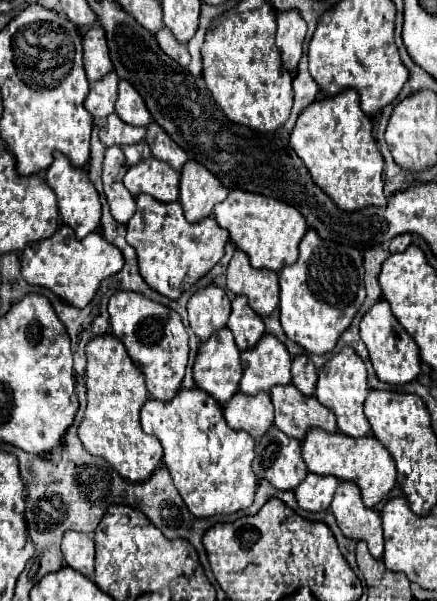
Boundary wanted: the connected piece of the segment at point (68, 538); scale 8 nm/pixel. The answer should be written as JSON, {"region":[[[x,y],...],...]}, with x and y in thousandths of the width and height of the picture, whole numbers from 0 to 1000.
{"region":[[[151,884],[142,900],[142,920],[156,943],[183,950],[197,960],[215,953],[215,897],[197,887]]]}

